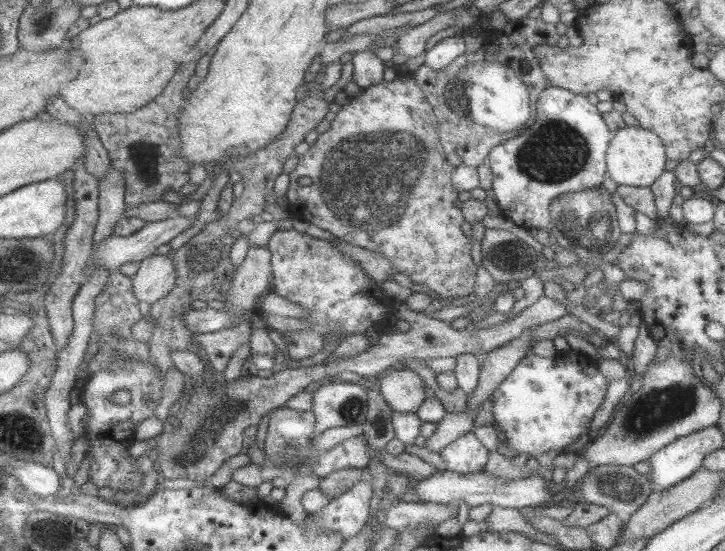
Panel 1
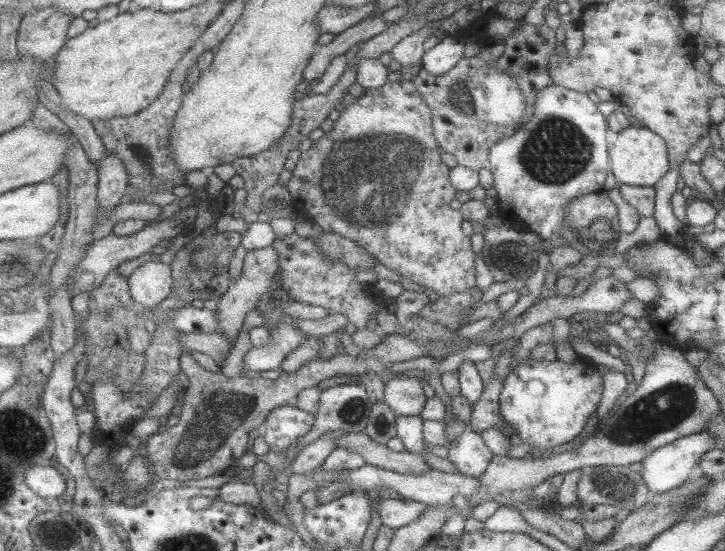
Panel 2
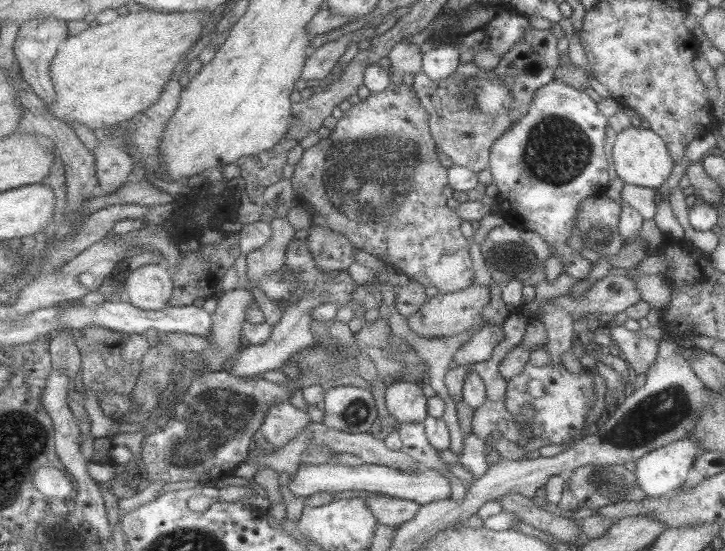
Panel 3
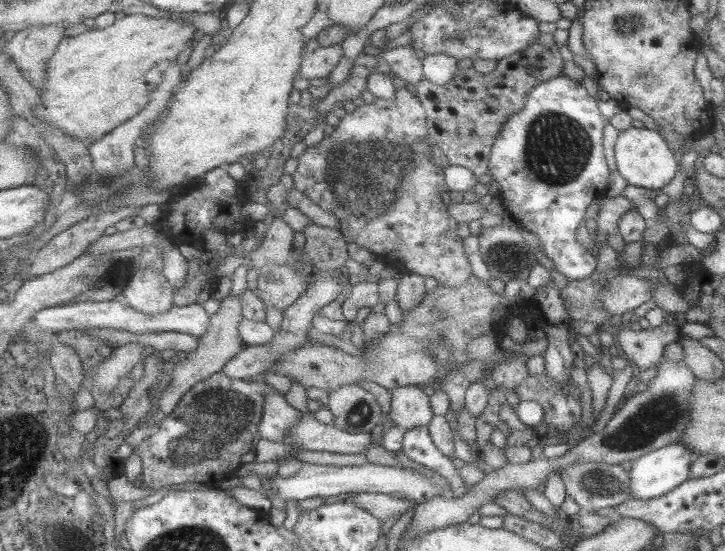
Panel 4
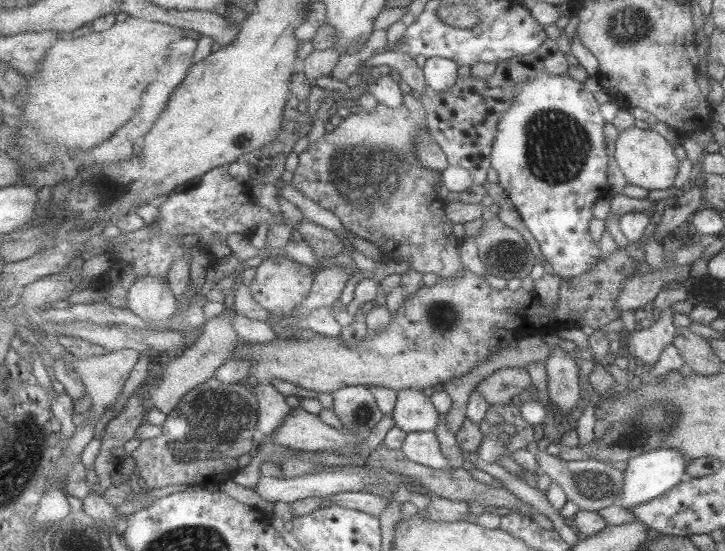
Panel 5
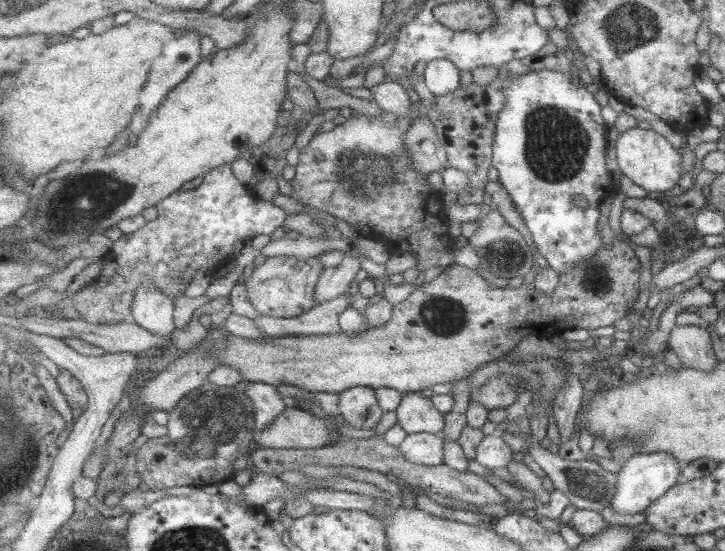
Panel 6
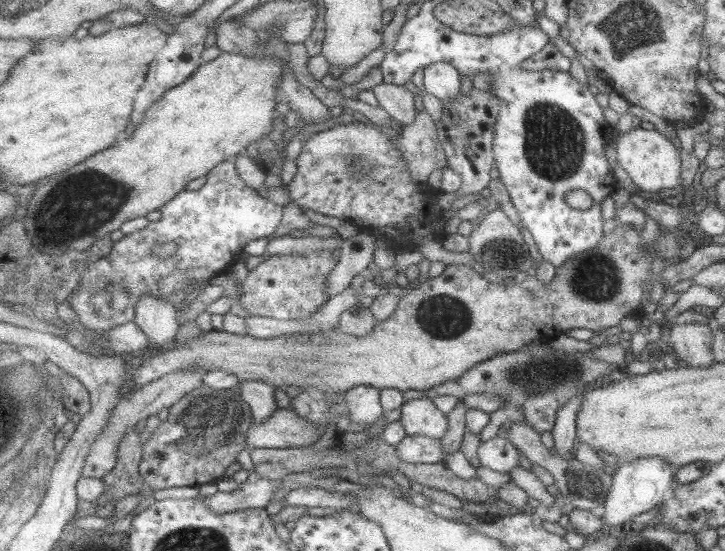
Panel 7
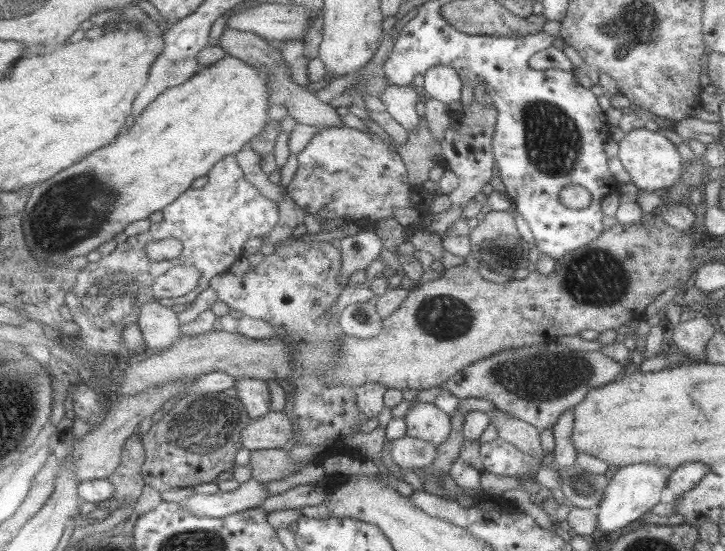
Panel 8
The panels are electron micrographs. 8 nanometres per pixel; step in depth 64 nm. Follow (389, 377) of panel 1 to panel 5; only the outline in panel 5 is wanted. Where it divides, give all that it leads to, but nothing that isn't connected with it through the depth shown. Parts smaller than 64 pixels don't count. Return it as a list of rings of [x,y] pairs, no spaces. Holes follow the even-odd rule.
[[[406,388],[400,389],[399,402],[393,416],[398,426],[411,433],[435,431],[440,426],[441,413],[434,405],[433,396],[424,394],[420,388]]]

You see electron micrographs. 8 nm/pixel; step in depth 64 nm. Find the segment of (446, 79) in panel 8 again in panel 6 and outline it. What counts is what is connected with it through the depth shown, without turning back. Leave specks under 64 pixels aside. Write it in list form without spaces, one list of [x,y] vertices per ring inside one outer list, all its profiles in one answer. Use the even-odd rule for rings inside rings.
[[[439,59],[427,64],[427,85],[437,96],[452,94],[462,86],[462,72],[454,62]]]

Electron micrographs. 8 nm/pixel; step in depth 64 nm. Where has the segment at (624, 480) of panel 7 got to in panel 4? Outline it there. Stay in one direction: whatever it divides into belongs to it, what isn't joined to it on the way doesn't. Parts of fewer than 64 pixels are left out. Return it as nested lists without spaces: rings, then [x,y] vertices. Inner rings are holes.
[[[674,442],[635,459],[632,469],[629,470],[629,488],[632,490],[632,499],[656,498],[674,490],[676,486],[691,477],[689,466],[693,458],[693,450],[684,446],[682,442]]]

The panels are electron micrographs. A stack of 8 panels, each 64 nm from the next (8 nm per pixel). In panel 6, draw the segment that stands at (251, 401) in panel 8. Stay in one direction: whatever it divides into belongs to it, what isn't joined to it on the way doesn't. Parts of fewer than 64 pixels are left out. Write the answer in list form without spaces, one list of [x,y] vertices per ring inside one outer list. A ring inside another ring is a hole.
[[[249,382],[245,383],[244,387],[249,398],[255,403],[259,433],[270,428],[287,410],[284,394],[278,390],[278,386],[266,382]]]

